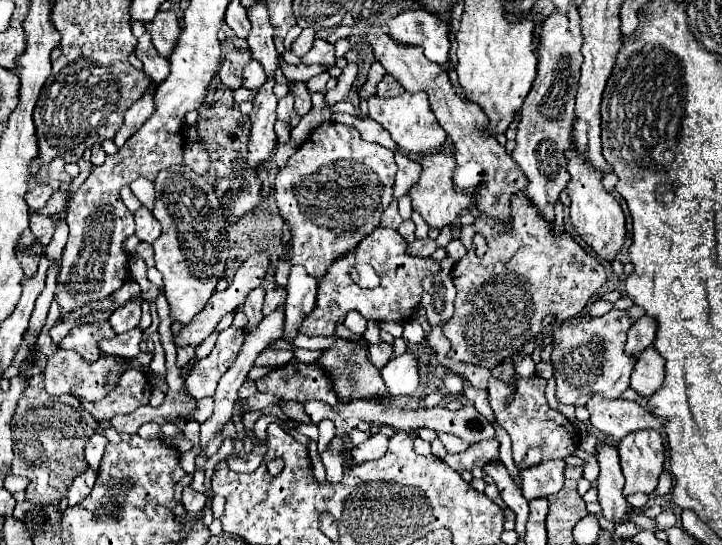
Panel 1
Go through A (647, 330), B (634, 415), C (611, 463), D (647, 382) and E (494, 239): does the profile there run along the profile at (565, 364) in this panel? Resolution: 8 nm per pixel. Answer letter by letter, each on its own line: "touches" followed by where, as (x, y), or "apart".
A: touches (625, 342)
B: touches (601, 397)
C: apart
D: touches (631, 371)
E: touches (567, 320)

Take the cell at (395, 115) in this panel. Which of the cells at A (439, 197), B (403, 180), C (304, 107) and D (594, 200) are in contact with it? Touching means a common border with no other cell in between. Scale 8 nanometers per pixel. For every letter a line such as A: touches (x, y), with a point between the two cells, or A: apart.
A: touches (431, 152)
B: touches (408, 154)
C: apart
D: apart

